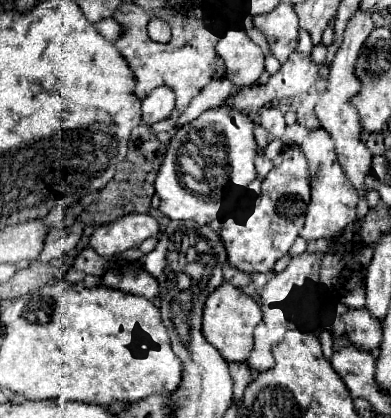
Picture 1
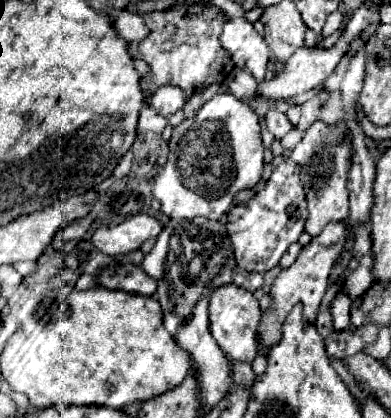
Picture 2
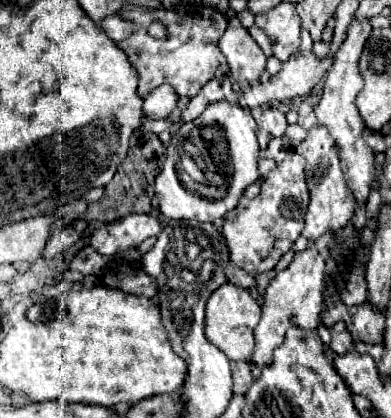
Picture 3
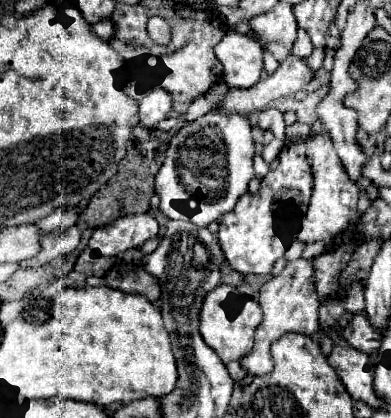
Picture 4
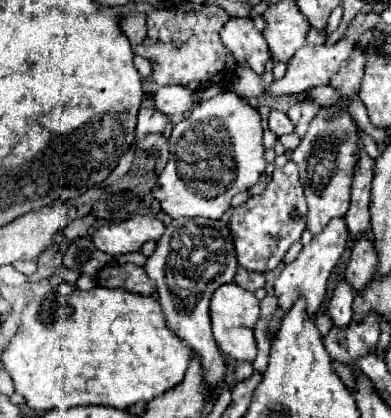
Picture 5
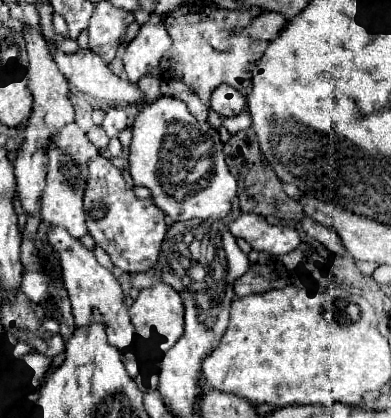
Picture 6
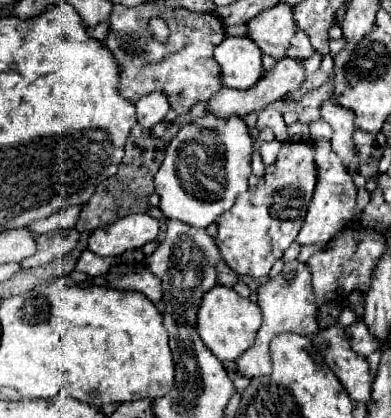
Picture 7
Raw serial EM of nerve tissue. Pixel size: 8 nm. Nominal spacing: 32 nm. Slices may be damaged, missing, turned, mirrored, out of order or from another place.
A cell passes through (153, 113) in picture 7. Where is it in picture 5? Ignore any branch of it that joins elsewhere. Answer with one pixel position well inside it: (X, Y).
(170, 101)

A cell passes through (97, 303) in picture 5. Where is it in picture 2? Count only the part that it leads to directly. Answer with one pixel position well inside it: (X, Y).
(99, 347)

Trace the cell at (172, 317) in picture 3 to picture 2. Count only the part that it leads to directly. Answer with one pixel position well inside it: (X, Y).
(192, 258)

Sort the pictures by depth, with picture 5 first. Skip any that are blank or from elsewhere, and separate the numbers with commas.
5, 2, 6, 3, 1, 4, 7

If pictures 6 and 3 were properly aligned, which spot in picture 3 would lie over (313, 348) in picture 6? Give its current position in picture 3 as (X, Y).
(77, 348)

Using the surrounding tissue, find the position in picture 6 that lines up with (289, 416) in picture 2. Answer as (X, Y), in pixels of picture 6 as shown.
(101, 416)

